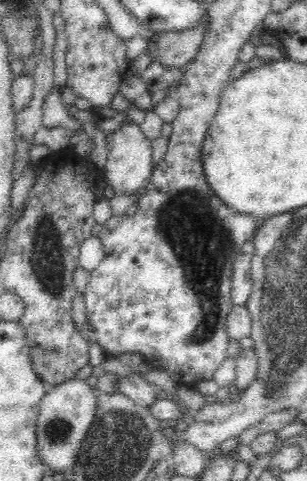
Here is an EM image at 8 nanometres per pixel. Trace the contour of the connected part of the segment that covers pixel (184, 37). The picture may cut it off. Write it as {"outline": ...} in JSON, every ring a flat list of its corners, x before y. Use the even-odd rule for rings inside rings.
{"outline":[[208,18,183,31,159,32,155,57,164,67,183,67,191,62,203,44]]}

